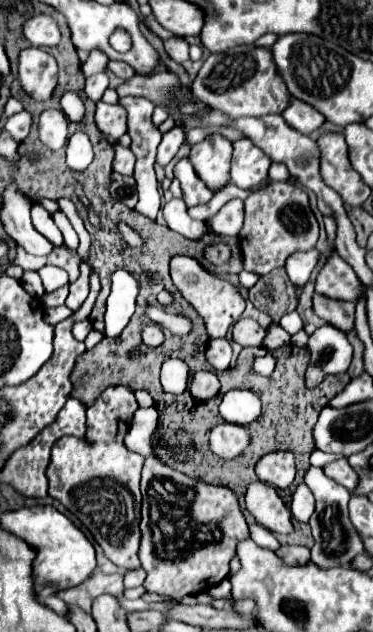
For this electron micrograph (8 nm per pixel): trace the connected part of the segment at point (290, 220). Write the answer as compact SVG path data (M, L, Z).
M268 182L264 188L256 190L244 200L246 206L246 218L244 228L240 232L240 246L244 254L244 270L254 274L268 274L274 268L282 268L286 264L286 258L298 250L312 250L318 242L318 222L314 218L314 212L308 204L308 194L298 184L286 184L286 182Z

